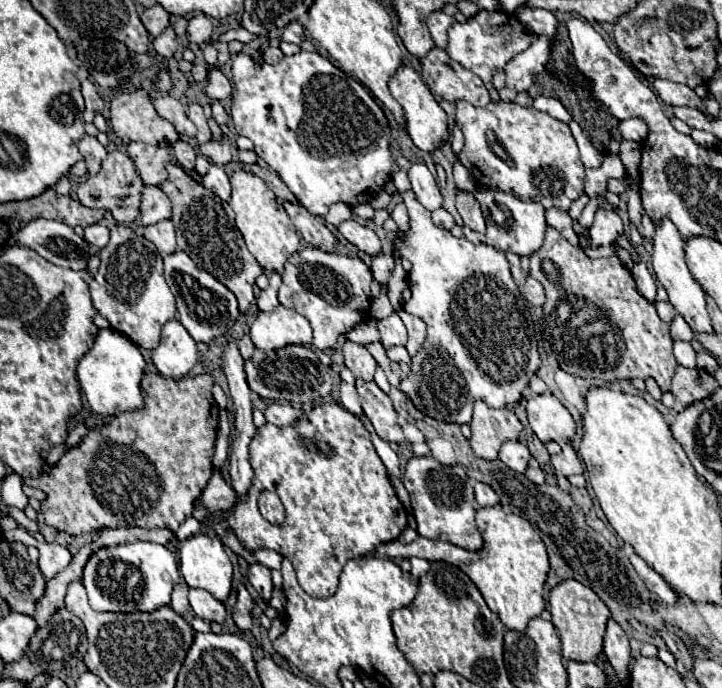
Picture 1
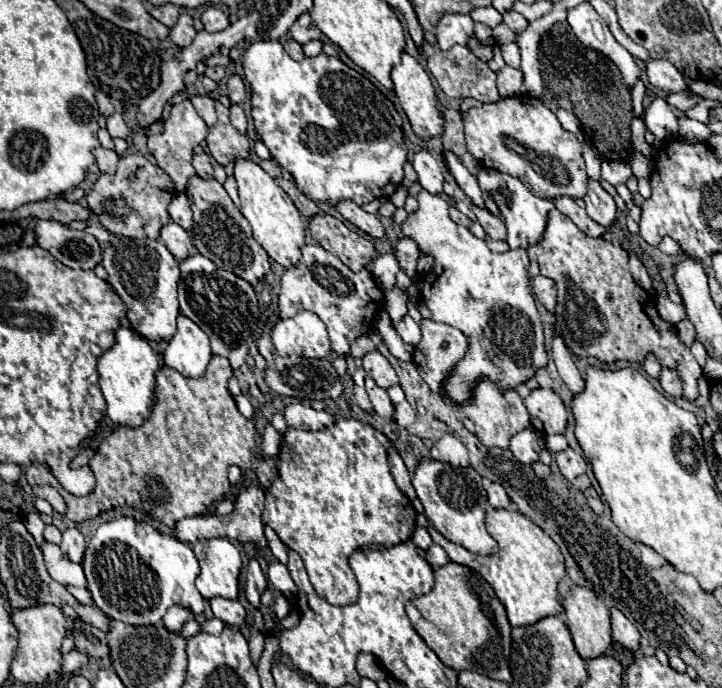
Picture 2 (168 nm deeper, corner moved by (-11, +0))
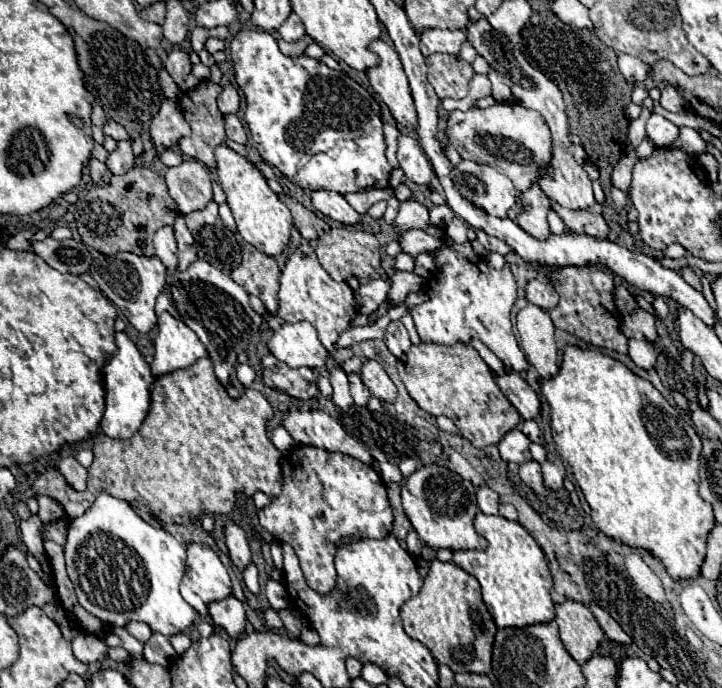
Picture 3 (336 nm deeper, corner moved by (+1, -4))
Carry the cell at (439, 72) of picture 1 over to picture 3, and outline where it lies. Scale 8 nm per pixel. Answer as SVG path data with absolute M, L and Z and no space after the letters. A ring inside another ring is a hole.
M436 54L426 58L426 66L428 82L432 84L438 98L462 100L468 96L468 82L474 76L474 68L470 62L458 56Z

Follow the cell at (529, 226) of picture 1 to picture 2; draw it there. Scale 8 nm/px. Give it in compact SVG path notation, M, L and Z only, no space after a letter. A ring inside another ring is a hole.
M480 168L478 182L480 182L480 190L482 190L482 198L486 202L486 208L494 216L498 216L508 228L510 248L528 248L530 244L540 242L544 228L546 228L548 212L554 208L552 200L534 196L518 178L508 176L504 172L496 172L492 168Z

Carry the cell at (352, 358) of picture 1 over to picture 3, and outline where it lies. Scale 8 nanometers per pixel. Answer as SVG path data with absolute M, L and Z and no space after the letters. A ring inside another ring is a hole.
M366 360L362 364L360 378L376 398L380 398L382 402L394 402L396 386L394 386L394 382L388 378L388 374L384 372L384 368L378 362Z

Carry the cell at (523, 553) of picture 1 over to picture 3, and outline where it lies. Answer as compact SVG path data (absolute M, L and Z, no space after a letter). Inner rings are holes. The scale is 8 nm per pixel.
M482 512L476 514L474 528L488 542L488 548L454 552L452 562L480 582L482 600L496 626L524 628L528 624L550 622L554 618L554 604L550 600L552 576L546 564L546 556L536 540L518 522Z

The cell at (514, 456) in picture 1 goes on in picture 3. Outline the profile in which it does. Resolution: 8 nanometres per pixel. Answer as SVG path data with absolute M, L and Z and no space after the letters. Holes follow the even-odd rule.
M514 428L512 432L508 432L500 444L498 444L498 450L500 450L500 456L502 460L506 462L514 462L514 464L522 464L524 460L530 460L530 440L518 430Z

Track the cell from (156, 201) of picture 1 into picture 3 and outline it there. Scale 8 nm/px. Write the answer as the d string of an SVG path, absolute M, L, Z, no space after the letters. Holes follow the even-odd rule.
M176 216L174 222L174 232L176 232L176 242L178 242L178 268L188 268L196 260L196 248L194 248L194 238L184 222L184 216Z

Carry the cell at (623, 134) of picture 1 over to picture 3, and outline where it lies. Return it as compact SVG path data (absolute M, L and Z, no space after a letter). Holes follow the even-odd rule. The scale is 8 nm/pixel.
M652 114L646 122L646 132L656 146L670 146L678 138L678 126L660 114Z

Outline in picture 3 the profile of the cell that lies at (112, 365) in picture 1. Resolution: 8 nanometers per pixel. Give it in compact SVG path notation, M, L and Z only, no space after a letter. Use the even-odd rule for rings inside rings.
M116 332L116 354L112 354L106 364L102 366L102 384L106 392L106 410L102 416L102 430L110 438L130 438L136 434L148 414L150 408L150 384L154 382L154 376L150 372L150 366L138 352L136 344L124 334Z

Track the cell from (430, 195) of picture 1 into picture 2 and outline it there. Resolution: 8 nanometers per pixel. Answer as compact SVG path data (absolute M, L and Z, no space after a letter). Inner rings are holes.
M428 150L416 152L412 166L414 166L414 170L418 174L418 182L424 190L428 190L430 194L442 194L444 176L442 176L438 160Z

